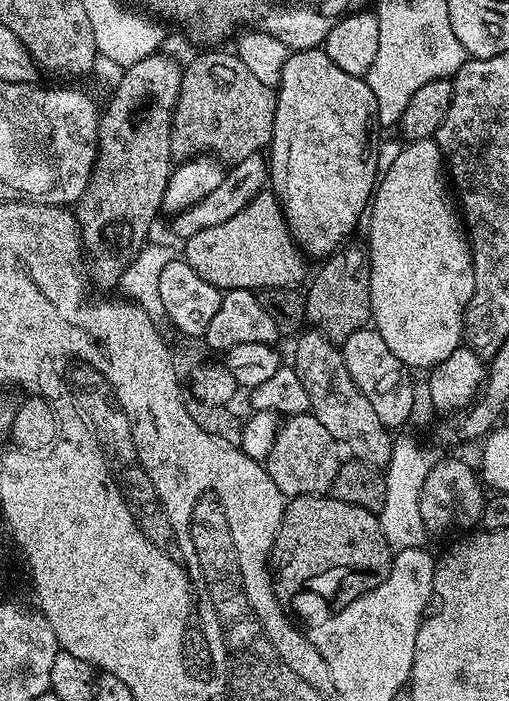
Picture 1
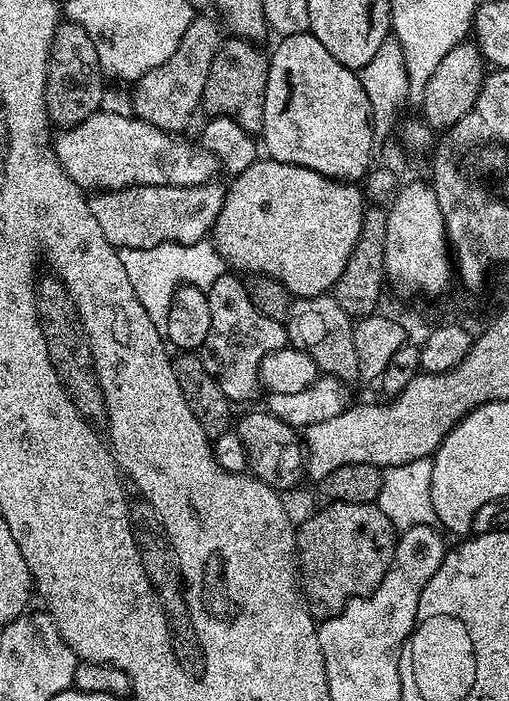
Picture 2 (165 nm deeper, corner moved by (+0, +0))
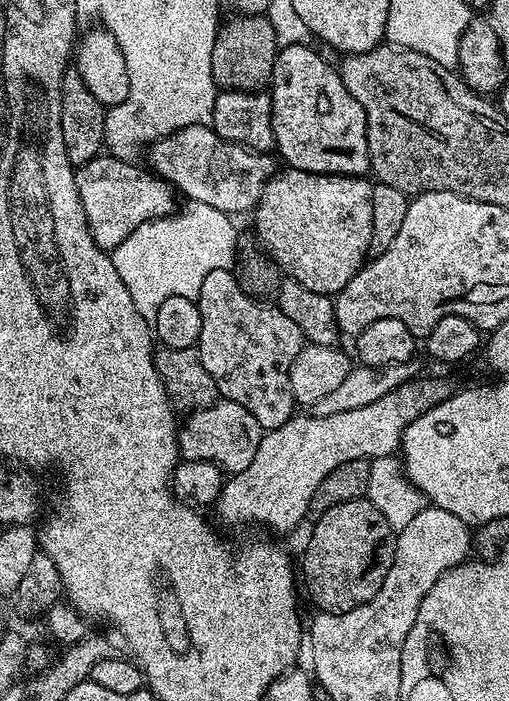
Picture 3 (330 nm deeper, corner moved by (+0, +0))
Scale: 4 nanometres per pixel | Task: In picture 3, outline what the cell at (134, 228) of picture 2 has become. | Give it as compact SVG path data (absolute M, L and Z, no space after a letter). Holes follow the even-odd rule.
M101 154L76 168L78 198L86 210L86 222L94 242L105 250L118 247L138 226L177 211L177 193L171 184L151 171L142 169L132 160L119 160L111 154Z

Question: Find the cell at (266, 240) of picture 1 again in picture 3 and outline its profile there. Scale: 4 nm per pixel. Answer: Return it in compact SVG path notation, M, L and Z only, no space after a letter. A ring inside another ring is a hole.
M285 167L269 180L256 204L255 239L285 277L302 282L314 294L335 297L370 256L372 185L364 176L327 176Z

